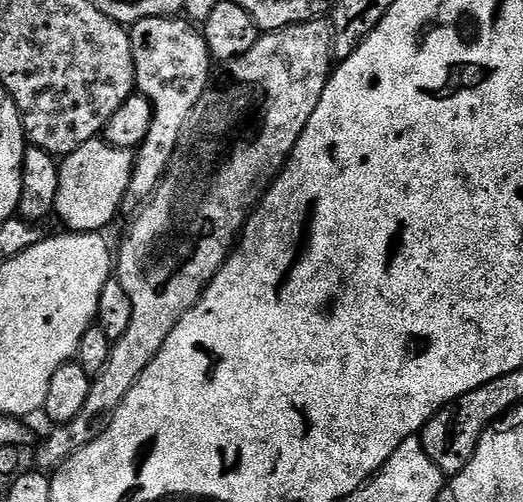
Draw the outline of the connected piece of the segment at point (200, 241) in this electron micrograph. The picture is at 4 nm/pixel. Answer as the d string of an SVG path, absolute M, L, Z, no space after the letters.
M318 17L312 19L311 22L299 22L281 30L270 30L261 33L258 44L254 44L254 48L250 48L250 52L246 52L232 62L227 63L228 79L225 80L224 87L216 95L213 93L211 96L205 97L204 101L196 107L196 112L192 115L185 129L184 137L180 139L179 145L176 146L176 152L172 157L171 164L168 166L168 171L164 173L158 188L150 195L148 201L139 207L140 215L133 220L132 227L129 228L128 235L125 236L120 250L118 246L118 253L114 258L115 281L120 282L122 288L126 288L126 296L130 296L130 304L134 308L134 313L130 316L130 328L126 328L126 336L122 336L112 344L110 360L106 360L106 368L102 368L102 372L97 378L91 379L92 387L89 390L89 396L87 396L86 404L84 404L78 416L75 416L69 423L57 425L52 430L54 431L53 434L41 444L40 451L36 454L36 462L40 465L37 467L41 471L55 472L59 470L66 460L70 460L70 456L74 456L82 448L89 446L104 431L109 424L109 419L122 404L122 400L126 400L126 392L130 392L130 388L134 388L138 376L142 376L142 372L146 372L150 360L154 360L154 356L158 356L162 344L166 344L166 336L170 336L170 332L174 332L174 324L178 324L178 320L182 320L182 316L186 316L186 312L190 312L190 308L194 308L196 301L204 294L204 289L212 283L214 276L220 271L228 255L232 253L244 229L244 224L248 221L249 214L256 209L256 205L260 203L265 192L271 188L272 182L280 175L280 170L286 165L288 158L292 154L294 144L298 144L298 136L302 136L306 124L310 124L310 116L314 116L314 108L318 108L318 100L322 100L322 96L327 90L328 81L334 71L332 58L334 59L336 48L336 32L331 21L324 21L328 20Z

